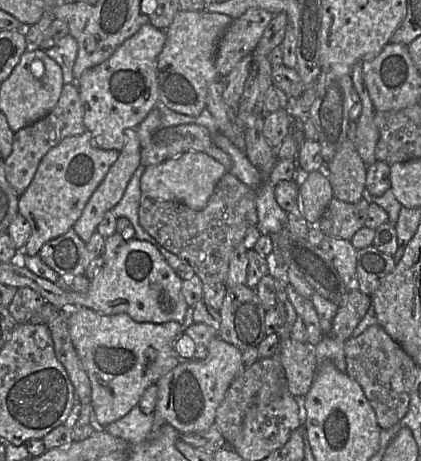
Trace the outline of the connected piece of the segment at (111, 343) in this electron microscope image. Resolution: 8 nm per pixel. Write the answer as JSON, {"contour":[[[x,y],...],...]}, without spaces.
{"contour":[[[74,308],[68,311],[68,329],[91,383],[96,421],[105,427],[138,406],[146,388],[179,364],[175,343],[185,326],[175,321],[139,323],[124,313],[100,315],[89,308]]]}

